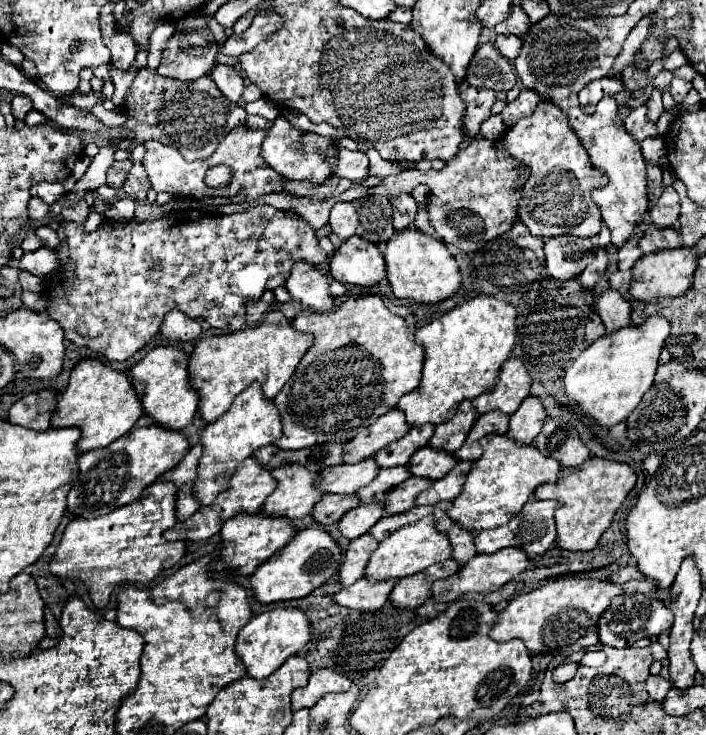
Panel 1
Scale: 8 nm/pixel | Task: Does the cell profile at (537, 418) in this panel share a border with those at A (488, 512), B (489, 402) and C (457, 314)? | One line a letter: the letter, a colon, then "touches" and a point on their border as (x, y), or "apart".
A: touches (515, 440)
B: touches (519, 406)
C: apart

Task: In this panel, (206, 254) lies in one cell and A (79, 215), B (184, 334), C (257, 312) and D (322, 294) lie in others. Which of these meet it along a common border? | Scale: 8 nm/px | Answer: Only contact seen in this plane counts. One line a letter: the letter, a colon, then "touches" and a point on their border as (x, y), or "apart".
A: touches (72, 221)
B: touches (176, 310)
C: touches (262, 294)
D: touches (295, 264)

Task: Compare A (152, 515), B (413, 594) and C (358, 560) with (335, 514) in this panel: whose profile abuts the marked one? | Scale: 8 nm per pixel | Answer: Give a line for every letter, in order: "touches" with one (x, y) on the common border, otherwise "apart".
A: apart
B: apart
C: apart

